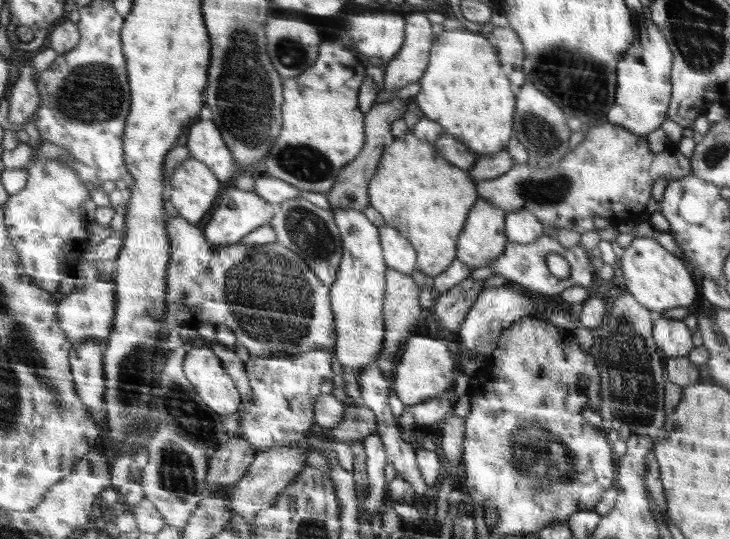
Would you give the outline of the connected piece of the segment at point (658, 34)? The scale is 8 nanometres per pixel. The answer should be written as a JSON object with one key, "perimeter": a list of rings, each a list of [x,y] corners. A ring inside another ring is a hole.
{"perimeter":[[[632,14],[636,38],[622,60],[618,61],[618,84],[616,100],[607,113],[607,123],[622,126],[637,135],[648,135],[661,128],[667,120],[667,111],[671,99],[671,66],[673,55],[662,31],[653,22],[649,14]]]}

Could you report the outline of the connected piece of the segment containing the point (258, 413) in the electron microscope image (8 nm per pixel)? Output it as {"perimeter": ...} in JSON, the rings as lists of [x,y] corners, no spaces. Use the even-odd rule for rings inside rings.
{"perimeter":[[[312,350],[297,355],[278,355],[278,357],[252,357],[245,362],[246,374],[252,388],[252,405],[239,415],[239,432],[252,446],[256,453],[266,453],[268,450],[280,448],[280,446],[292,446],[302,441],[308,435],[310,426],[315,424],[314,404],[318,396],[332,392],[332,370],[330,370],[330,358],[333,350]]]}

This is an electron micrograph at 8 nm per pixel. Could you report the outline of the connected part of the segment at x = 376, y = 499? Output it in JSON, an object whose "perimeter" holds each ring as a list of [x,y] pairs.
{"perimeter":[[[378,432],[370,434],[362,440],[365,449],[365,464],[368,480],[368,497],[363,503],[362,509],[371,515],[371,519],[376,515],[376,511],[383,506],[383,497],[387,489],[384,469],[386,463],[386,450],[382,445],[382,437]]]}

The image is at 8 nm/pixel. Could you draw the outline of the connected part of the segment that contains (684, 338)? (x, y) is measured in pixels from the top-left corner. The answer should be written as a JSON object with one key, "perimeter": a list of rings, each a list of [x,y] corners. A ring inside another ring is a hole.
{"perimeter":[[[661,317],[654,321],[653,338],[665,357],[686,357],[695,347],[683,320]]]}

